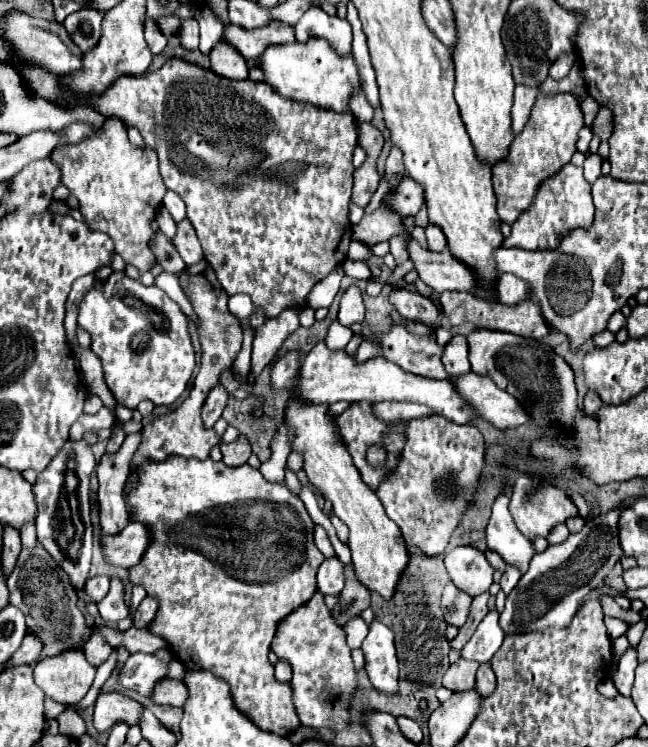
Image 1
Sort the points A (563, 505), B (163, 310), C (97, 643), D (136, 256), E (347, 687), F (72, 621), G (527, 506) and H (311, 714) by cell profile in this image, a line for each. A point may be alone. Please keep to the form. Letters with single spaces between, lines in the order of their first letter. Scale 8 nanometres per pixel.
A G
B
C
D
E H
F

